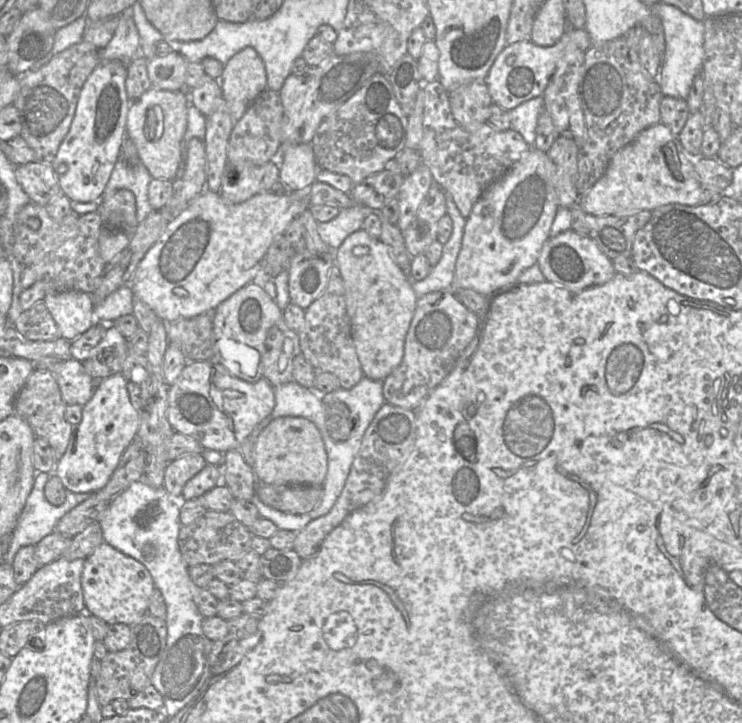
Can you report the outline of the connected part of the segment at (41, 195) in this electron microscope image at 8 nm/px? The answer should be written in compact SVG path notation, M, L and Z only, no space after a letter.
M30 162L15 167L15 177L31 201L46 207L59 195L64 195L51 163Z

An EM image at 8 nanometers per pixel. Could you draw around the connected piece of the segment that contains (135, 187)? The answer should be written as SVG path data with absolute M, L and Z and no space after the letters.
M119 158L104 193L98 199L98 206L104 197L110 197L118 190L127 189L135 196L136 218L138 223L141 223L154 211L148 199L148 187L152 179L142 161L137 166L129 166L123 159Z

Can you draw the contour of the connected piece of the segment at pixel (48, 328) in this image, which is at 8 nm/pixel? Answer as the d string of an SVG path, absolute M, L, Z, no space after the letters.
M43 300L23 311L13 327L22 337L30 341L47 341L61 337Z

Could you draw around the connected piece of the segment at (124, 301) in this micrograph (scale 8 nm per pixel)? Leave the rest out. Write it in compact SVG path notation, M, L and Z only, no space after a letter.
M124 285L100 303L93 306L93 317L102 323L113 323L117 318L133 313L133 293L130 285Z

